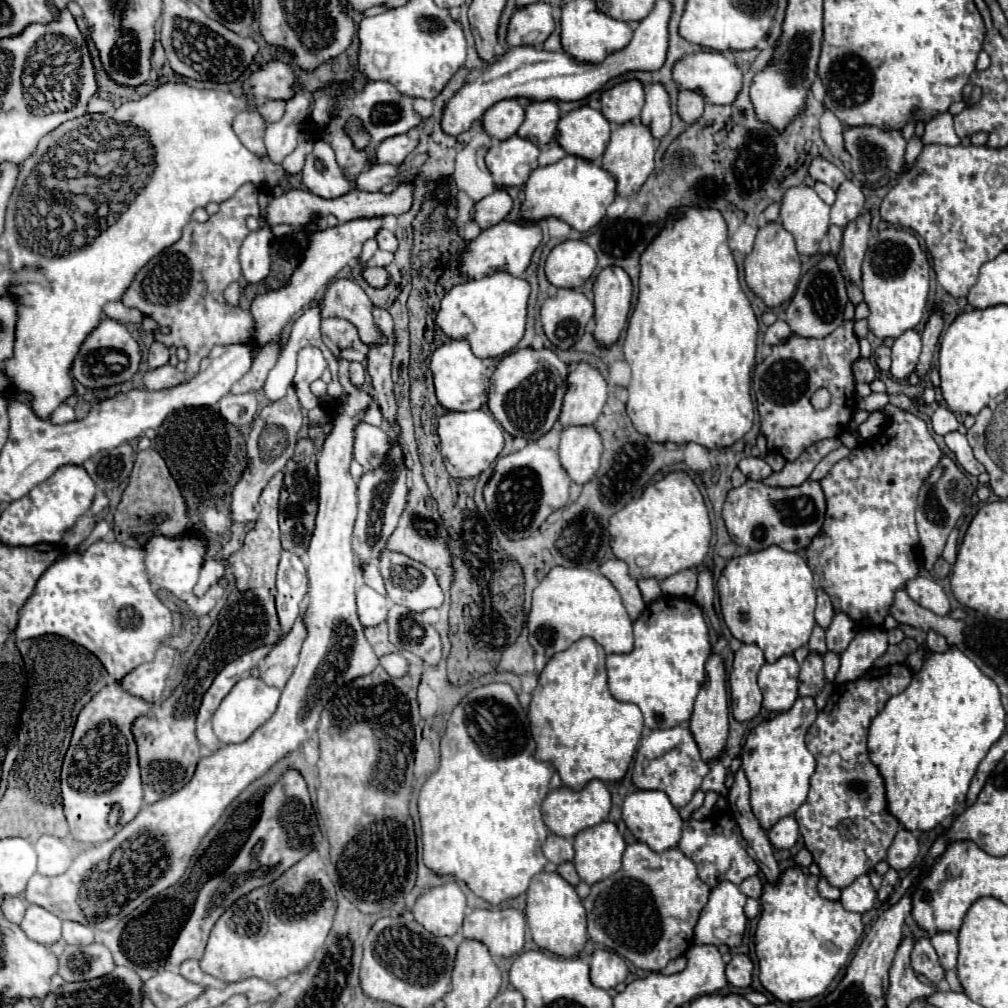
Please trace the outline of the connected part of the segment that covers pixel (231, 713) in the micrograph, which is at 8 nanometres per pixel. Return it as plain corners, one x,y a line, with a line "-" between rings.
255,676
241,678
241,682
237,682
237,686
233,686
233,690
229,692
229,698
221,702
221,706
217,708
217,714
213,714
213,732
217,734
221,744
245,742
261,724
265,724
273,716
273,712
277,710
279,696
281,692
261,682
261,678
255,678

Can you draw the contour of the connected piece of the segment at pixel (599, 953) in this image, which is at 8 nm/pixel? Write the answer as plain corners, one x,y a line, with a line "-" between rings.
595,950
591,956
591,982
603,990
615,988
617,984
625,982
629,970
621,956
609,950

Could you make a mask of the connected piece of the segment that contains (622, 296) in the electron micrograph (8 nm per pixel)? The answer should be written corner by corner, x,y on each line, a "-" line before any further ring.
609,266
601,270
593,284
593,306
595,306
595,330
593,338
601,346
613,346
627,326
627,314
631,308
633,284
625,270

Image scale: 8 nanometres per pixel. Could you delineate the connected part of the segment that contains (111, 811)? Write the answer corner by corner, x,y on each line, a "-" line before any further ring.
111,684
97,692
77,716
61,768
63,806
75,840
87,844
105,842
143,808
143,788
131,724
137,716
149,712
149,708
149,702
131,696
119,684

